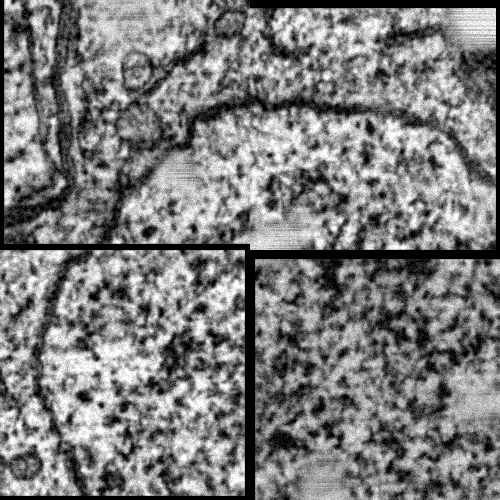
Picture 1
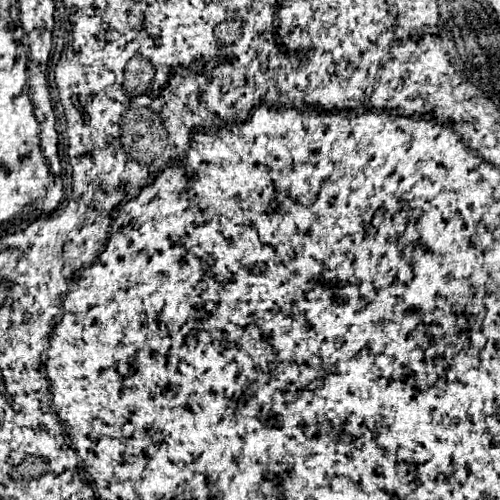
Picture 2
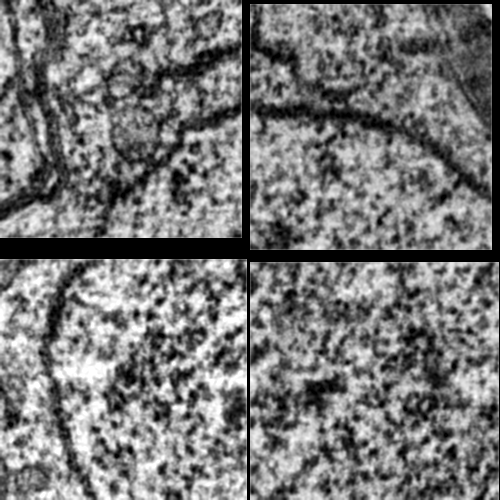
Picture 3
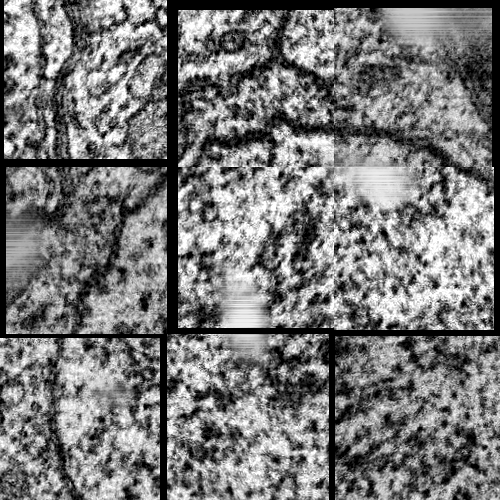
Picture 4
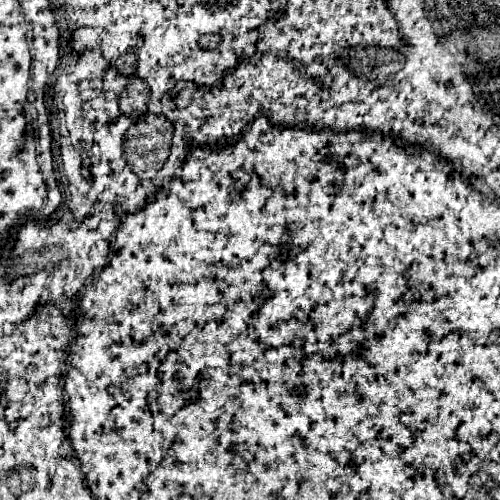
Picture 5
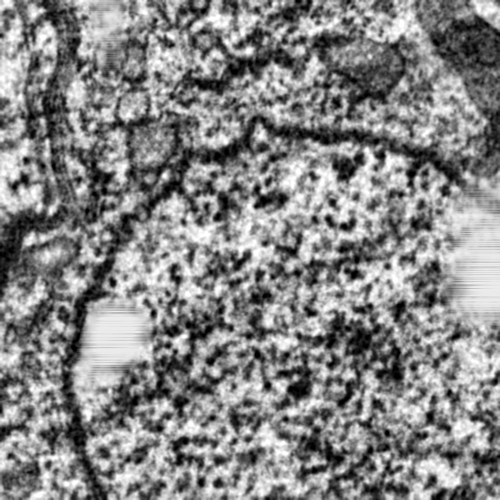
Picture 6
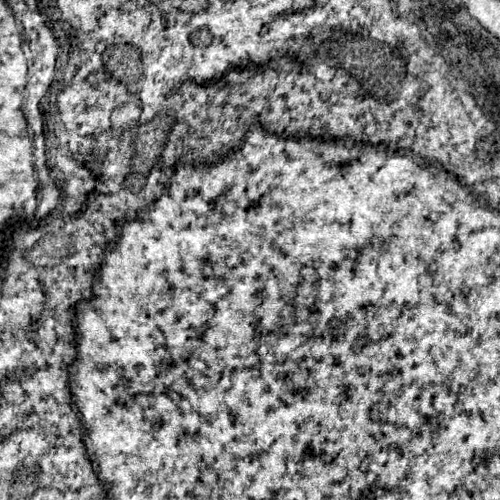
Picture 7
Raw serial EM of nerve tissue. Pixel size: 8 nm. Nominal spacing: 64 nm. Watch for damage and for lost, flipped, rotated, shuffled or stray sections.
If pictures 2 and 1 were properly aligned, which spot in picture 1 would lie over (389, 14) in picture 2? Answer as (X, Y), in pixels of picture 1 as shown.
(386, 20)

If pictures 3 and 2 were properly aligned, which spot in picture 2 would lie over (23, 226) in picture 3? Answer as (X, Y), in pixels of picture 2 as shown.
(26, 252)

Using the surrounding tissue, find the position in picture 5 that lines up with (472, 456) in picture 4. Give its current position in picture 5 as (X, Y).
(461, 469)

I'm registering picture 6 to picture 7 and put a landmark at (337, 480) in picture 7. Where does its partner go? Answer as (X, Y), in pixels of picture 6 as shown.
(343, 475)

